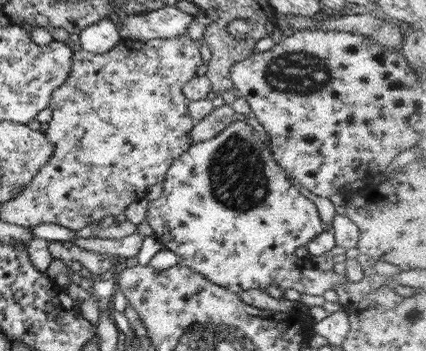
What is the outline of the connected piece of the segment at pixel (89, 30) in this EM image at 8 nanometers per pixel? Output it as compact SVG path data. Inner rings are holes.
M103 19L86 26L78 32L81 50L92 54L108 52L120 39L118 23L115 20Z

